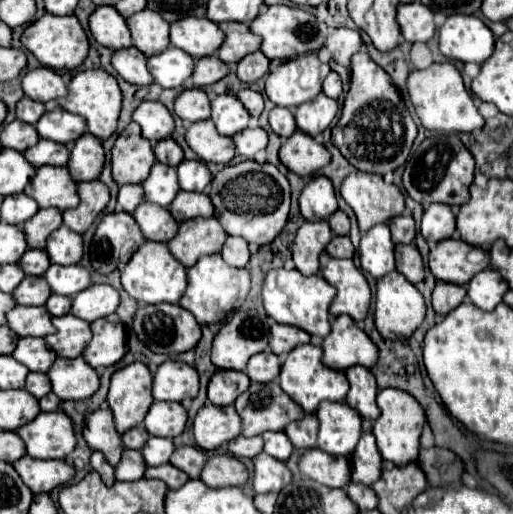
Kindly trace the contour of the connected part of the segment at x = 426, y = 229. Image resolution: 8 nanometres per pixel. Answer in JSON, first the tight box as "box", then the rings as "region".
{"box":[421,204,455,242],"region":[[[431,204],[425,208],[423,220],[421,220],[421,234],[427,242],[439,242],[443,238],[449,238],[455,230],[455,214],[449,206],[443,204]]]}

